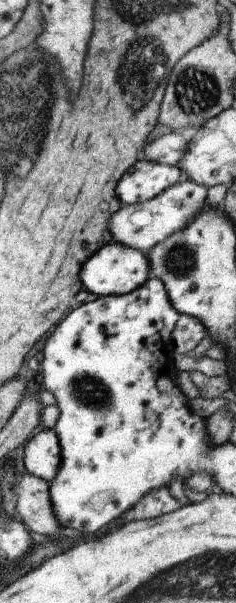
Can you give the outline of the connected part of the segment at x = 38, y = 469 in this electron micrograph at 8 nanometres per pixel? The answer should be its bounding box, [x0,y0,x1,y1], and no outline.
[23,429,61,483]

